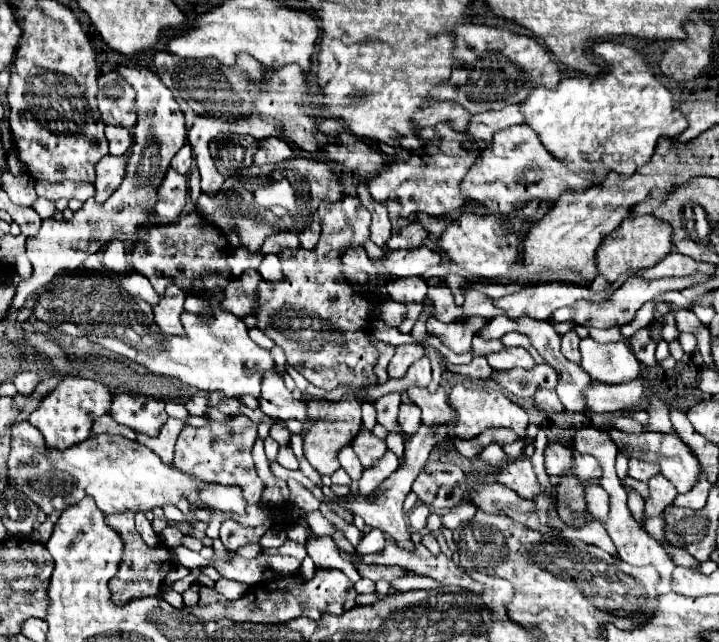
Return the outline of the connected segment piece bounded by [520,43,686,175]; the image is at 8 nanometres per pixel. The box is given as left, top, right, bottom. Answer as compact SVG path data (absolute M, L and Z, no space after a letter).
M594 43L592 53L596 53L596 57L600 57L604 63L600 75L562 79L554 91L538 87L520 103L520 113L524 115L524 123L536 131L546 151L556 155L556 159L565 161L570 170L589 170L590 165L586 166L576 158L584 159L600 147L604 163L606 167L610 167L610 171L632 175L638 165L644 165L650 159L660 137L676 137L686 129L686 119L680 115L680 111L674 109L672 93L658 83L652 67L646 63L646 57L642 53L618 43Z

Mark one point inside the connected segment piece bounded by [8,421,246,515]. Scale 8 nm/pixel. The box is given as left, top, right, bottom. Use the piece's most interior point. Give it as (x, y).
(96, 467)

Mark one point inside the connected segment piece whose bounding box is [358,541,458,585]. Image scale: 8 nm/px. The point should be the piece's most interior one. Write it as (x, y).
(421, 561)

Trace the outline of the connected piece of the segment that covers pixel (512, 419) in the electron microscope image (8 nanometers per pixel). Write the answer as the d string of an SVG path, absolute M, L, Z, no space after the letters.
M456 385L450 393L450 405L456 411L454 435L458 439L474 439L484 429L496 429L496 427L508 427L520 439L526 437L526 427L528 427L526 411L520 405L512 403L502 391L496 391L496 389L470 389L470 387L464 387L464 385Z

